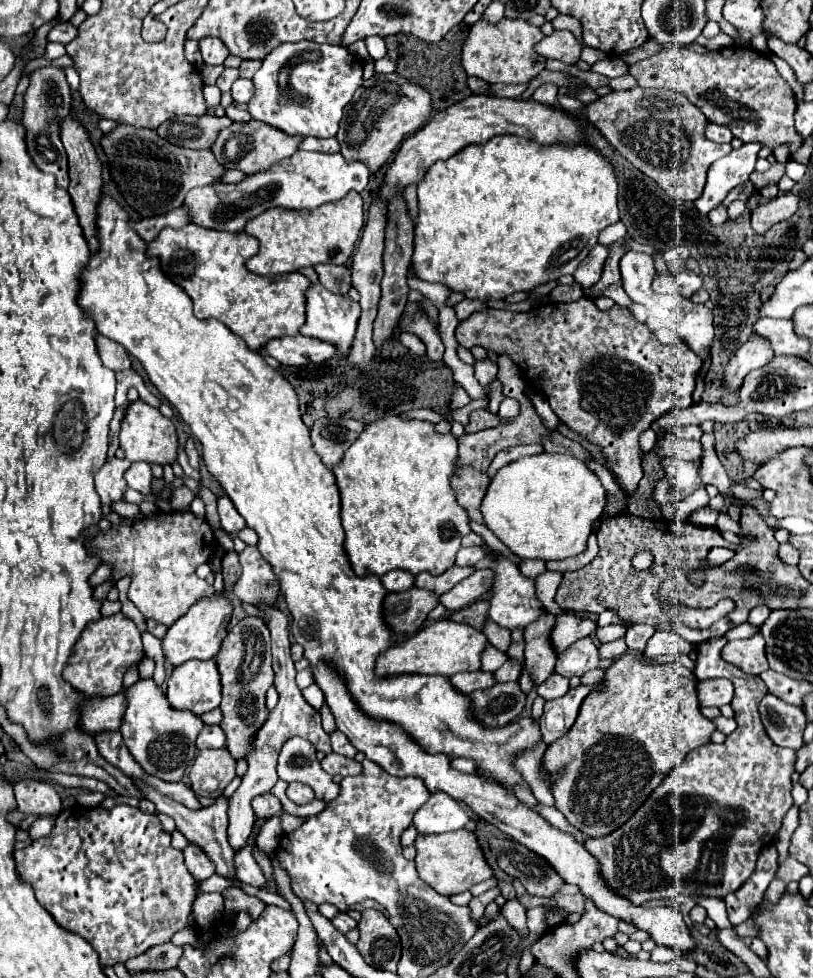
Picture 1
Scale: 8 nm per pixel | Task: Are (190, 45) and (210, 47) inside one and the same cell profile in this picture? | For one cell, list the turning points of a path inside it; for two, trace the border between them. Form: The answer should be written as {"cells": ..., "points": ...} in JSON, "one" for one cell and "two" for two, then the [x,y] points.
{"cells":"two","points":[[198,41],[200,53],[202,59],[204,60],[204,64]]}

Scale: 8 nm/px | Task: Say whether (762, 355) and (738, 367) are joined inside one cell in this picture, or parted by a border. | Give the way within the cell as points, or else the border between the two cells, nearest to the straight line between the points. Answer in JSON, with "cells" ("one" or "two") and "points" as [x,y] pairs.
{"cells":"one","points":[[749,359]]}

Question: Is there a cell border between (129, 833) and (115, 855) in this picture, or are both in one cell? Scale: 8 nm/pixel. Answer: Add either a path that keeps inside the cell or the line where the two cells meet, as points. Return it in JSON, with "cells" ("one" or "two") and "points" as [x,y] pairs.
{"cells":"one","points":[[120,848]]}

